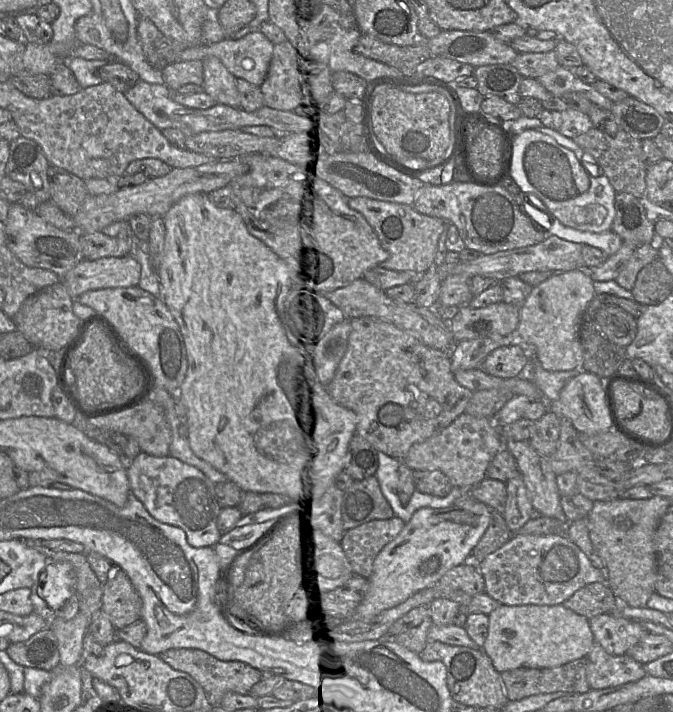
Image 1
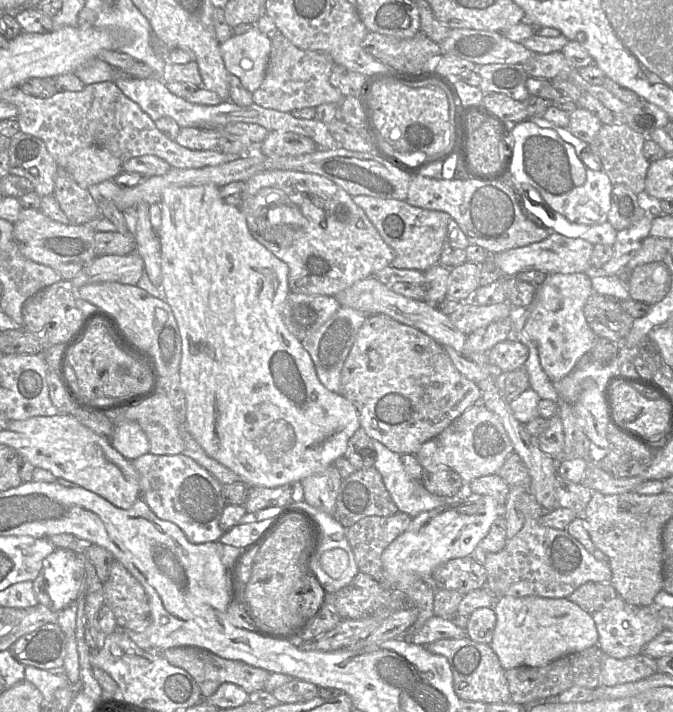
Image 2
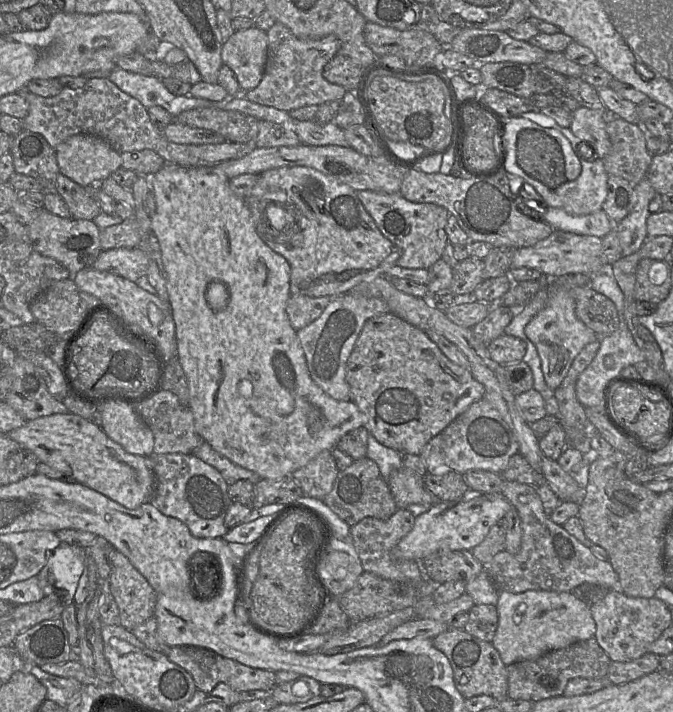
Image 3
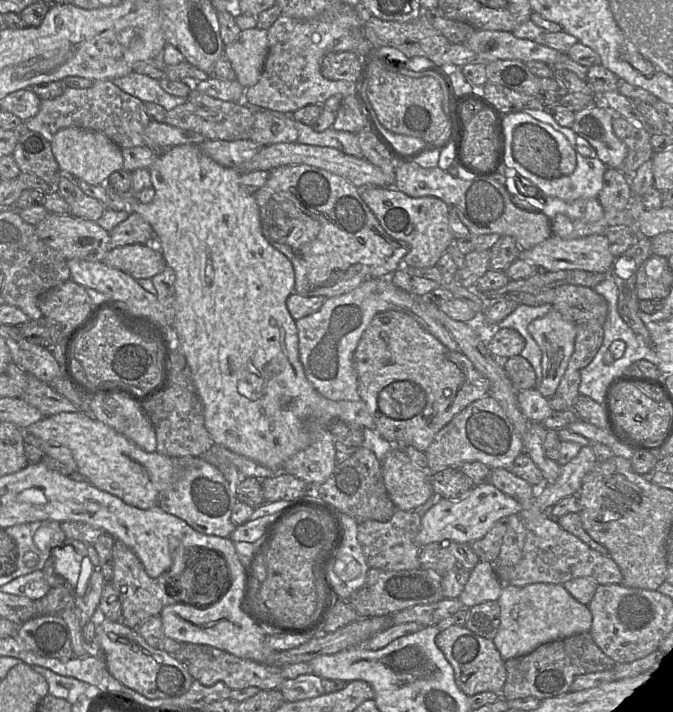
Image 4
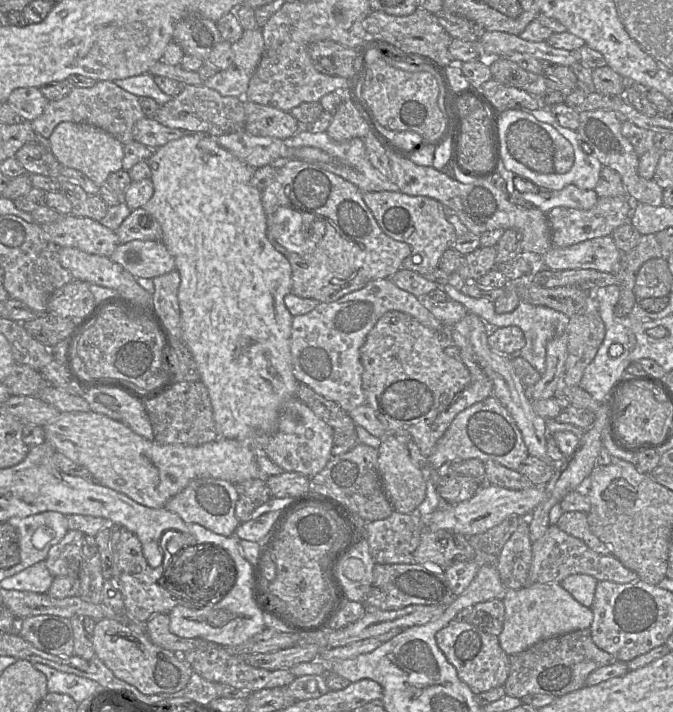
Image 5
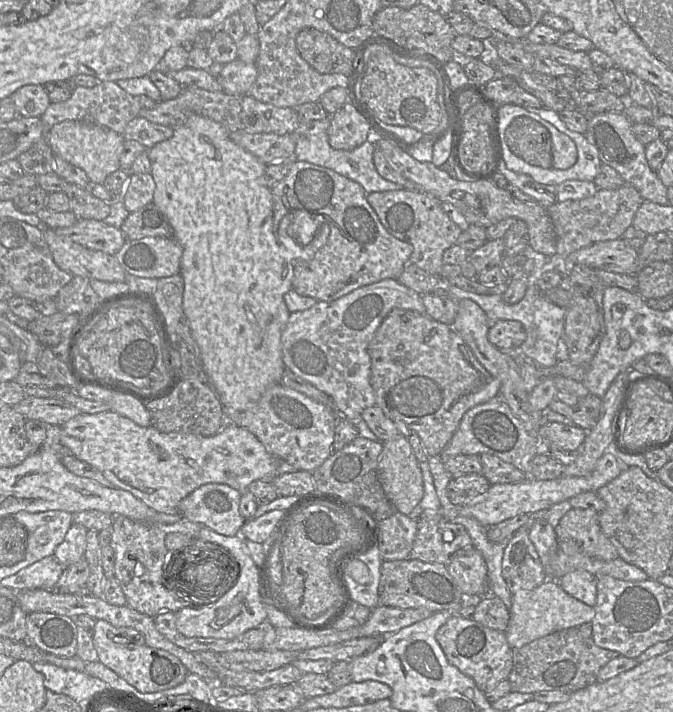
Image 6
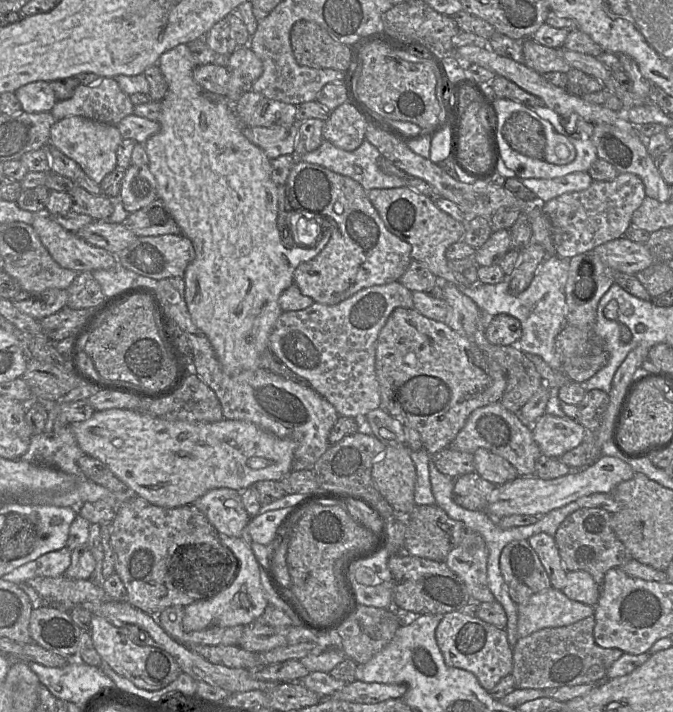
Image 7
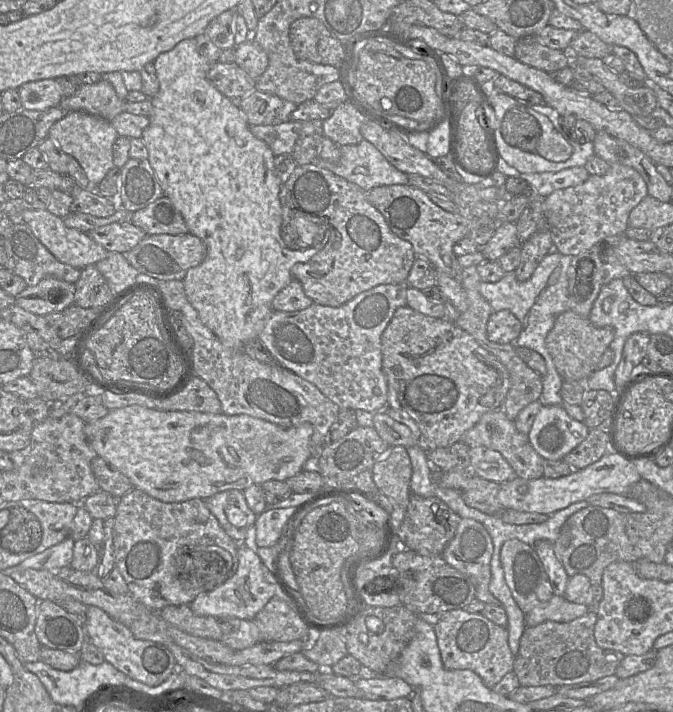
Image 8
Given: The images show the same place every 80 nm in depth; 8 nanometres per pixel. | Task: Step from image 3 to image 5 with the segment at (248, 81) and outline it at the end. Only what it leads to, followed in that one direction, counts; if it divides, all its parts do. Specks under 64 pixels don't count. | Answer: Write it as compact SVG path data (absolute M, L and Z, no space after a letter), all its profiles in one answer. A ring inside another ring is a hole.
M261 28L244 30L242 37L231 45L234 53L234 66L252 75L257 69L264 50Z

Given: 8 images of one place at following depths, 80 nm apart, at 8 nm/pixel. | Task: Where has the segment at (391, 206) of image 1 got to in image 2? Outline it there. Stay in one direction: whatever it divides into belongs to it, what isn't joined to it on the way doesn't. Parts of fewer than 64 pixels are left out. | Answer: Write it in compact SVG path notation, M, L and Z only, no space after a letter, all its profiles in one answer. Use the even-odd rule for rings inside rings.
M366 195L353 197L364 210L384 242L395 252L391 266L426 272L439 262L451 216L446 212L427 210L410 205L406 200L383 199Z

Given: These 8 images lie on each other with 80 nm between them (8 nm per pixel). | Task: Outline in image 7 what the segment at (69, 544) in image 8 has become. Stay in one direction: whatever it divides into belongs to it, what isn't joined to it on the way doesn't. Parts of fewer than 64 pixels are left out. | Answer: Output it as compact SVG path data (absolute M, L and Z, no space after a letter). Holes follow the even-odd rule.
M64 547L48 552L34 561L28 562L1 578L15 584L24 583L35 577L58 577L64 575L71 562L71 550Z

